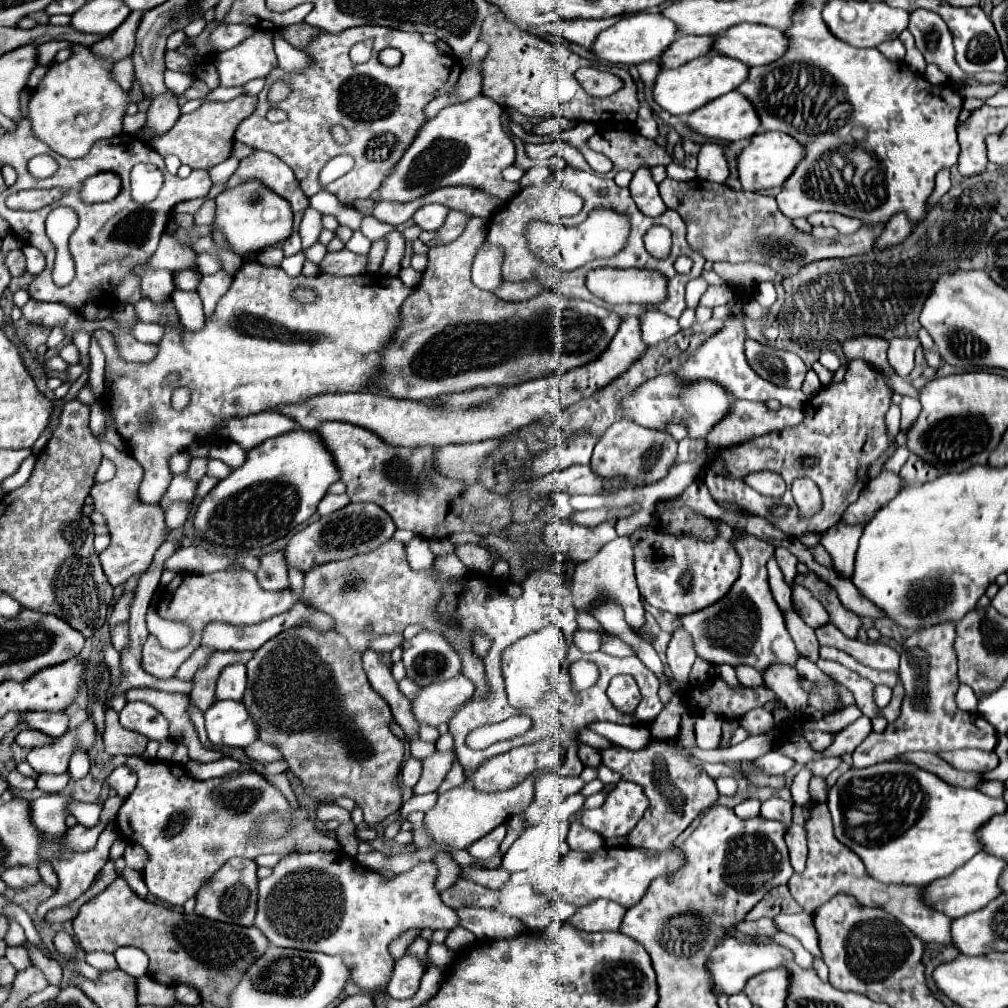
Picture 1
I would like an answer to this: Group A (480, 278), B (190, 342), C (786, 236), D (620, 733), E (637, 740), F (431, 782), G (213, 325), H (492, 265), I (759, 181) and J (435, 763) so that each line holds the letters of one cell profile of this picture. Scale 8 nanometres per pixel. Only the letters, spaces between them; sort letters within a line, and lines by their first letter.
A H
B G
C
D E
F J
I

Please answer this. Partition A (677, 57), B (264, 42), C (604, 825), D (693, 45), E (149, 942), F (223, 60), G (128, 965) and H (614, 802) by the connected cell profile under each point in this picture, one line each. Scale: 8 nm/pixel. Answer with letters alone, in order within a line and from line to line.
A D
B F
C H
E
G

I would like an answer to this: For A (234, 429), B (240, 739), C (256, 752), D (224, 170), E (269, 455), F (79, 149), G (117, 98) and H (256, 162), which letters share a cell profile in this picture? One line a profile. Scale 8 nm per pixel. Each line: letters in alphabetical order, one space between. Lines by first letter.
A
B
C
D
E
F G
H

